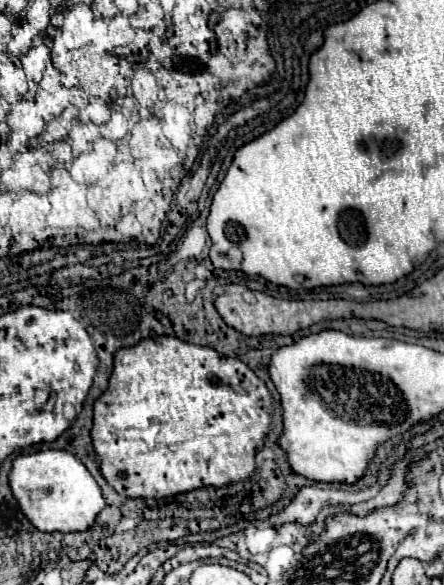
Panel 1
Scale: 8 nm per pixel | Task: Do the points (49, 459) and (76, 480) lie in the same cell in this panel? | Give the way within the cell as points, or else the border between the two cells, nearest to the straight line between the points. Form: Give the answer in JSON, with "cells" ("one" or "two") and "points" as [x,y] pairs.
{"cells":"one","points":[[64,467]]}

